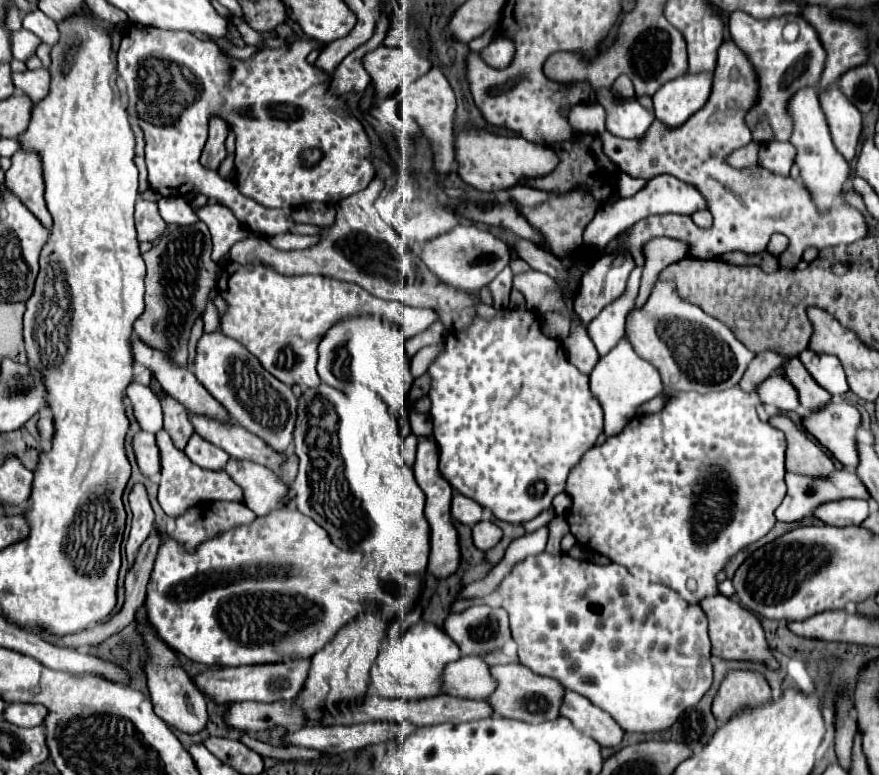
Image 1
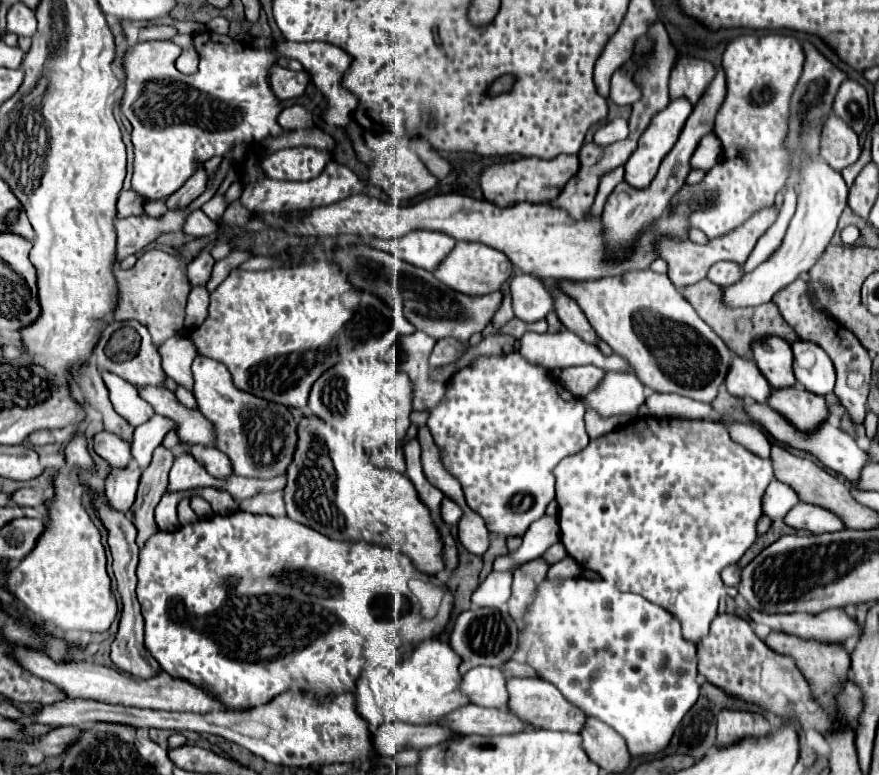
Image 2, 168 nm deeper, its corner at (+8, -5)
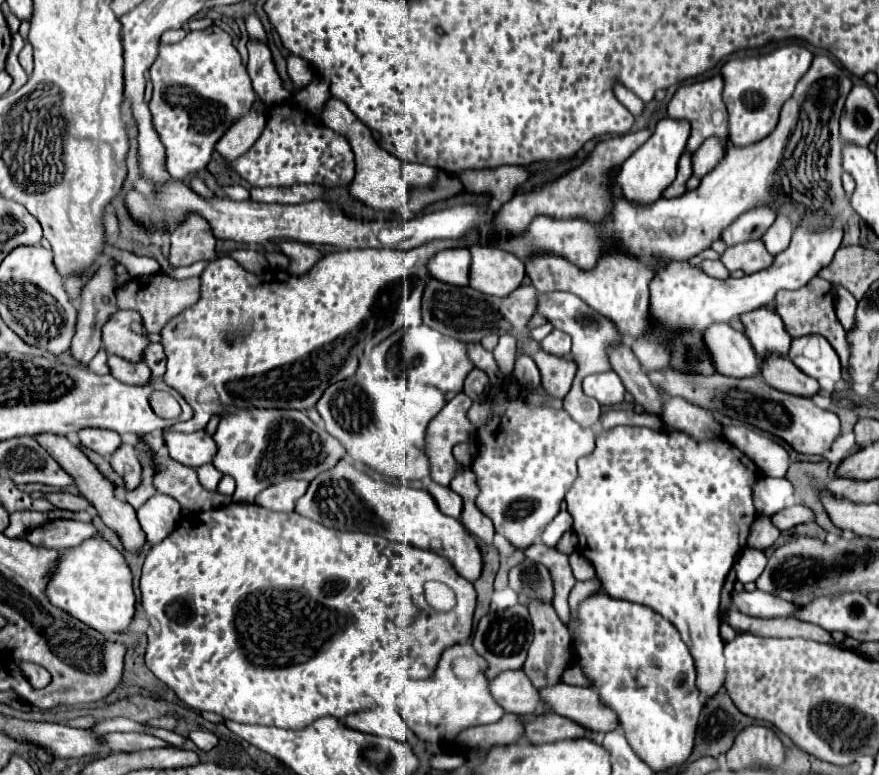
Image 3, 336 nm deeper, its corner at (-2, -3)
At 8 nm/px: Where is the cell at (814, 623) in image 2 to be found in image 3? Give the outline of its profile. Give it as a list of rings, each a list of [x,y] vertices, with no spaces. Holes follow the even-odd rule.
[[[742,591],[742,593],[732,593],[732,601],[734,605],[750,615],[750,617],[794,617],[794,613],[800,609],[794,603],[788,603],[780,597],[774,597],[770,593],[764,591]]]

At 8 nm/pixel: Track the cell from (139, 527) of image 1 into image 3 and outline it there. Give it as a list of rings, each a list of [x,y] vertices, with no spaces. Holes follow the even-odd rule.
[[[124,443],[112,457],[110,457],[110,463],[112,463],[112,469],[124,479],[124,487],[126,491],[132,491],[136,489],[138,485],[142,485],[142,465],[136,457],[138,453],[134,451],[132,445]]]

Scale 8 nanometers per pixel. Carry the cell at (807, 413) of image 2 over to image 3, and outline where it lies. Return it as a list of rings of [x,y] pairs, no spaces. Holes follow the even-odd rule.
[[[772,357],[772,361],[766,361],[762,365],[762,369],[764,381],[782,393],[810,399],[820,391],[818,381],[804,375],[788,357]]]

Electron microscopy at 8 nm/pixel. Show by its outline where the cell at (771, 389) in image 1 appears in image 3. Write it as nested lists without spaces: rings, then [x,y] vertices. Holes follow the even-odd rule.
[[[716,323],[706,329],[704,339],[708,341],[708,349],[712,349],[716,371],[722,375],[736,379],[760,375],[760,359],[744,333],[732,329],[728,323]]]

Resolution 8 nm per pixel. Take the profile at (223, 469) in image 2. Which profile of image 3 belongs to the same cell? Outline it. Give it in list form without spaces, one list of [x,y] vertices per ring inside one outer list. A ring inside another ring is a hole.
[[[206,429],[194,433],[164,433],[168,455],[192,469],[214,461],[216,443]]]

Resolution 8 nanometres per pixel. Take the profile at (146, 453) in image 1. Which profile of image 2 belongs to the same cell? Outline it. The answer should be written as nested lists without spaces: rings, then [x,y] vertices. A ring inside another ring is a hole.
[[[108,431],[94,435],[94,451],[102,459],[106,459],[108,465],[112,465],[112,467],[126,467],[132,459],[130,443],[126,443],[124,439],[120,439],[118,435],[108,433]]]

